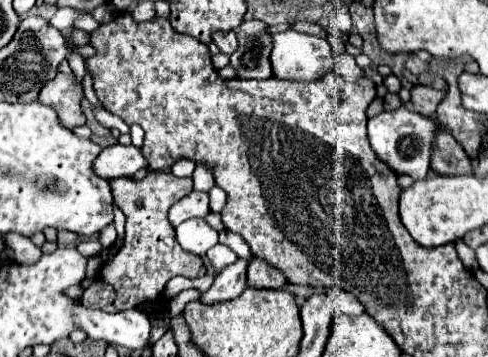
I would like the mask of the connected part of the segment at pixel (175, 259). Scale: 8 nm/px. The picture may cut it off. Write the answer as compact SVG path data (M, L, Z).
M151 172L143 180L115 178L111 182L111 188L113 188L113 198L117 206L127 216L125 242L117 250L117 254L113 254L107 262L101 264L97 278L115 288L117 296L115 296L113 306L117 310L143 308L143 304L147 304L149 310L155 316L159 316L165 284L173 276L199 278L205 274L203 260L195 254L187 254L179 246L179 242L175 240L175 228L167 220L169 208L177 200L193 192L193 180L177 178L171 172Z

